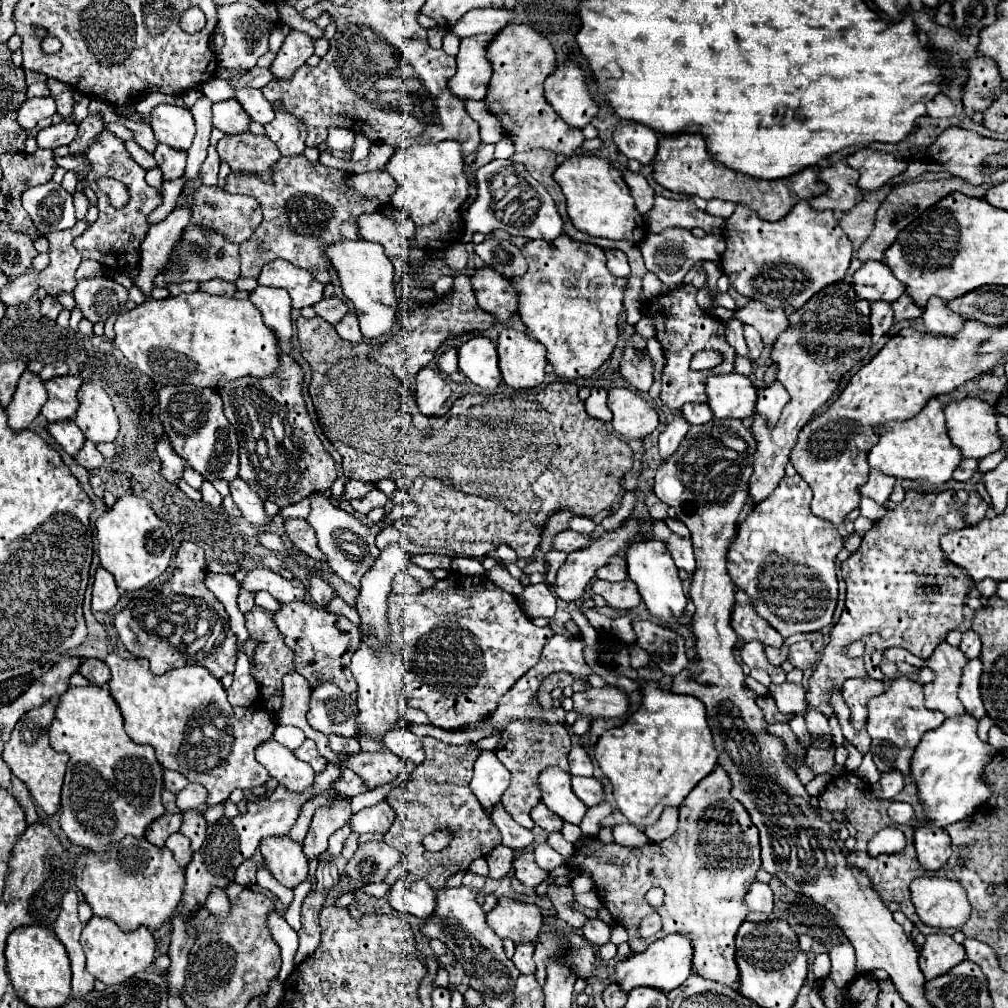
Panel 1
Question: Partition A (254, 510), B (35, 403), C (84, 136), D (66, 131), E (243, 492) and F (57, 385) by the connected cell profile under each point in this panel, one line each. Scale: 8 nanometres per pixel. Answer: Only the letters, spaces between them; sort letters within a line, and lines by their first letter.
A E
B
C
D
F

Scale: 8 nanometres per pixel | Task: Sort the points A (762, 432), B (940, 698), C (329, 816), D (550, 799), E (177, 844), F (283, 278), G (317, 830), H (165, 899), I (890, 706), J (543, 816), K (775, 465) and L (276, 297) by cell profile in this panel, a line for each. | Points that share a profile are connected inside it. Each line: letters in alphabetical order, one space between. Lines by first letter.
A K
B
C G
D
E
F
H
I
J
L

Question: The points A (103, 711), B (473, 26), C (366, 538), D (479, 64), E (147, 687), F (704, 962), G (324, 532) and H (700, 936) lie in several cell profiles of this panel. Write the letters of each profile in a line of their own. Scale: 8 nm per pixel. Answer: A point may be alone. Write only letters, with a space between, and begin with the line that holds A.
A
B
C G
D
E
F H

